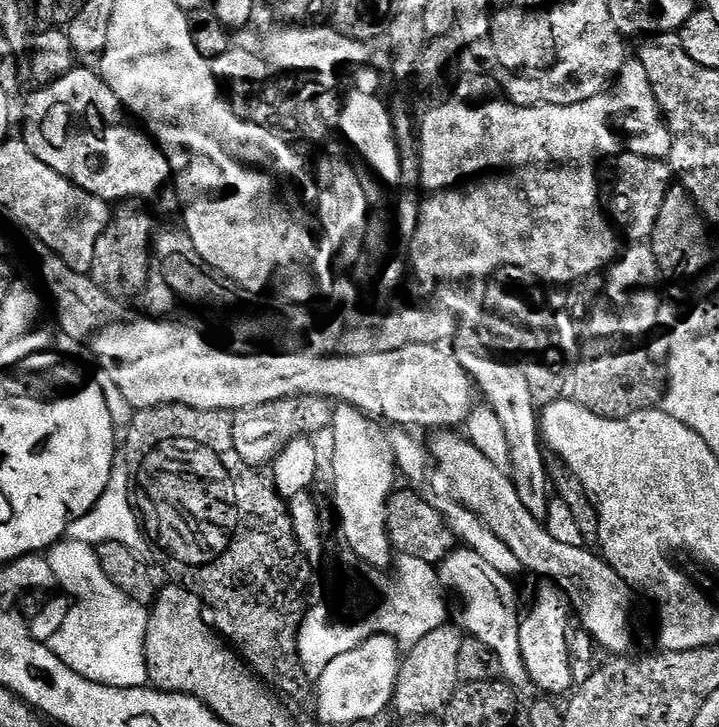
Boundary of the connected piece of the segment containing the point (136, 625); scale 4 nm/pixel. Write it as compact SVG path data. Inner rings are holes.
M61 542L51 549L50 559L55 583L69 592L64 591L74 603L62 628L49 641L49 648L66 666L90 681L114 688L145 687L148 667L144 648L149 609L117 591L104 577L93 545Z

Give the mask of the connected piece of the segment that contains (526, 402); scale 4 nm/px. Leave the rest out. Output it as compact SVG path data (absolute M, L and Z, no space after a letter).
M468 348L455 349L456 361L464 368L464 373L472 379L473 385L485 396L487 407L498 414L498 422L502 422L502 430L506 433L506 443L510 446L510 479L518 498L522 498L522 506L541 522L550 516L550 468L544 465L545 449L540 438L540 421L538 404L532 397L532 384L515 368L515 363L503 359L491 360L480 352L471 352Z

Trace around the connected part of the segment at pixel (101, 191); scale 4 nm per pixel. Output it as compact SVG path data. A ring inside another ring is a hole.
M77 66L53 84L35 89L36 93L29 98L28 109L24 112L24 143L37 158L46 162L46 166L50 166L50 170L62 174L98 198L109 202L148 202L144 200L158 199L167 188L169 191L174 180L170 162L143 127L131 128L128 125L126 109L114 90L106 86L99 71L92 69L91 72L88 68L91 67Z

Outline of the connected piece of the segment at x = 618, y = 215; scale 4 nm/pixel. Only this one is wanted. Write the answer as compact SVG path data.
M633 152L623 153L615 161L615 164L616 185L612 188L611 223L623 235L625 232L630 238L629 241L647 241L654 222L658 218L658 210L662 210L662 202L666 198L668 189L673 187L674 184L672 166L667 159L639 156Z

